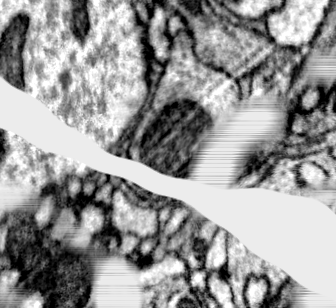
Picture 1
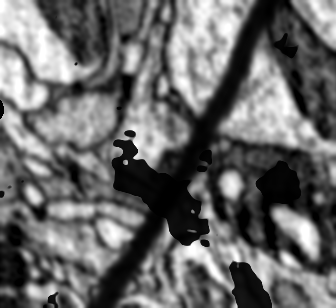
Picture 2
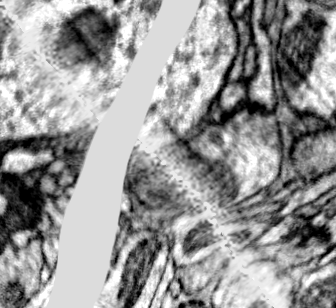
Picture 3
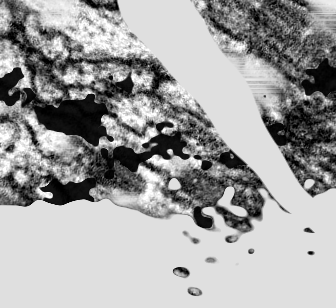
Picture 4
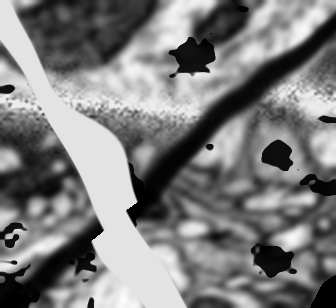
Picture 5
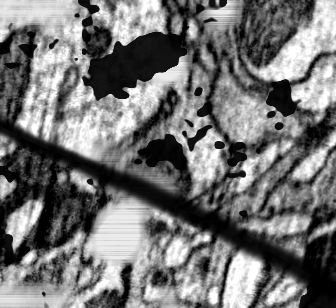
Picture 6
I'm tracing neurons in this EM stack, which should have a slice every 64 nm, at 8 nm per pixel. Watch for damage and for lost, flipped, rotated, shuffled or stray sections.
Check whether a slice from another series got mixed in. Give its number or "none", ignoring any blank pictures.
4

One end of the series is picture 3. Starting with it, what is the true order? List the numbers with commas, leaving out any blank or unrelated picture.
3, 5, 2, 6, 1

